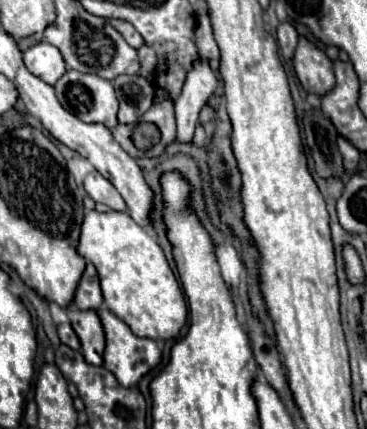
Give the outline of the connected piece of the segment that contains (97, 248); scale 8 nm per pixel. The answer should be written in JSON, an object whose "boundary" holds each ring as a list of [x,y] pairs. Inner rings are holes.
{"boundary":[[[86,212],[78,252],[96,266],[108,310],[126,322],[138,338],[170,340],[180,336],[188,316],[180,284],[162,248],[128,212]]]}

